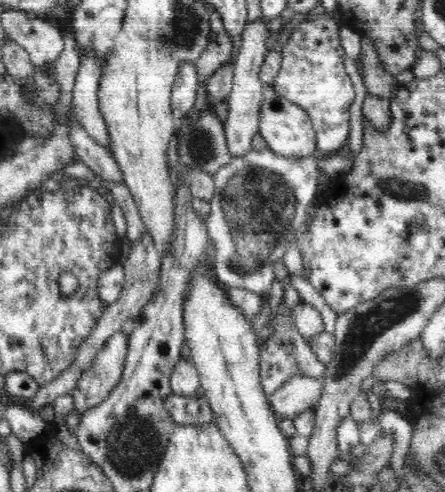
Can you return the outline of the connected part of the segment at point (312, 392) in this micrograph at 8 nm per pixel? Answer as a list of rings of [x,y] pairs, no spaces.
[[[294,375],[270,396],[272,410],[279,418],[293,418],[302,411],[312,410],[322,396],[322,377]]]

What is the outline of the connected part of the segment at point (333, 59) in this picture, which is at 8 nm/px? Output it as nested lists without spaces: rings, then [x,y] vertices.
[[[323,11],[308,15],[293,30],[281,50],[282,66],[274,80],[273,90],[287,98],[309,115],[316,135],[317,154],[331,155],[347,148],[350,132],[350,106],[354,101],[354,86],[346,72],[344,58],[338,54],[340,23]]]

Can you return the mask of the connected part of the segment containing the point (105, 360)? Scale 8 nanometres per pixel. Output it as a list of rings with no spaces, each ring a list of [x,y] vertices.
[[[121,331],[110,335],[71,392],[74,410],[81,416],[108,398],[123,375],[128,350],[128,336]]]

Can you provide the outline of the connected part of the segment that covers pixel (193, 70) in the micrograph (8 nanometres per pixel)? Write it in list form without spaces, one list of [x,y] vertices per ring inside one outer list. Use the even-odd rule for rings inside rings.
[[[184,62],[171,90],[171,110],[175,121],[190,114],[195,103],[199,78],[197,63]]]

